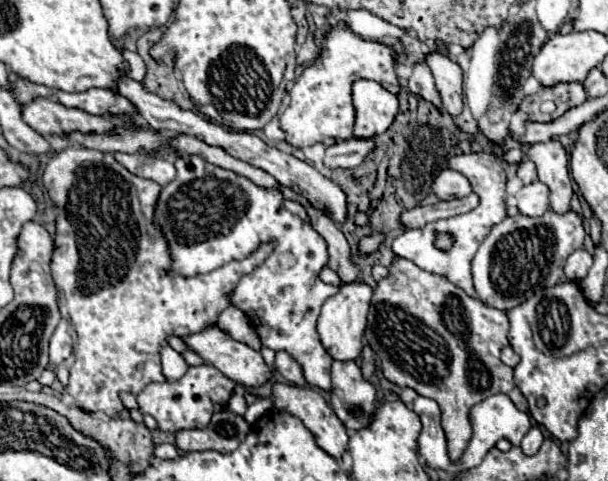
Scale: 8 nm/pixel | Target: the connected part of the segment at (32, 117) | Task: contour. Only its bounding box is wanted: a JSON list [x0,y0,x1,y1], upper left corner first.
[22,98,112,134]

